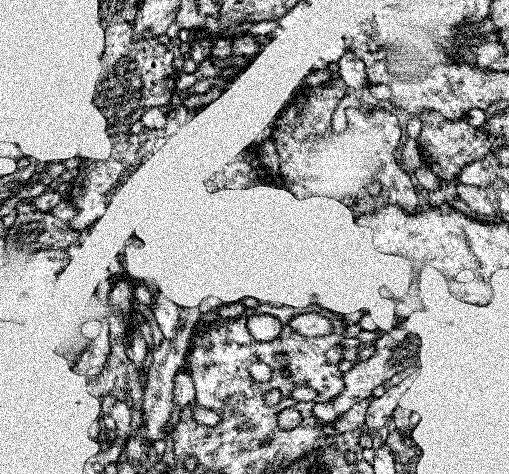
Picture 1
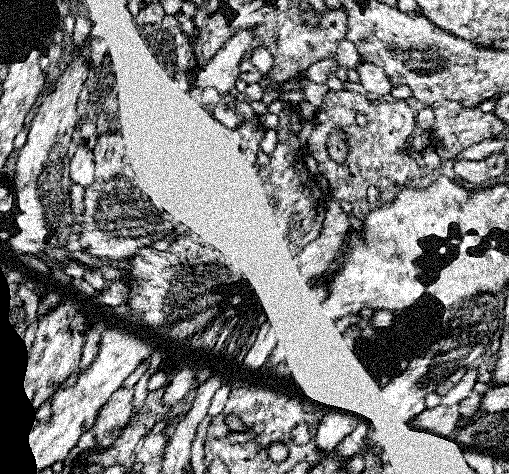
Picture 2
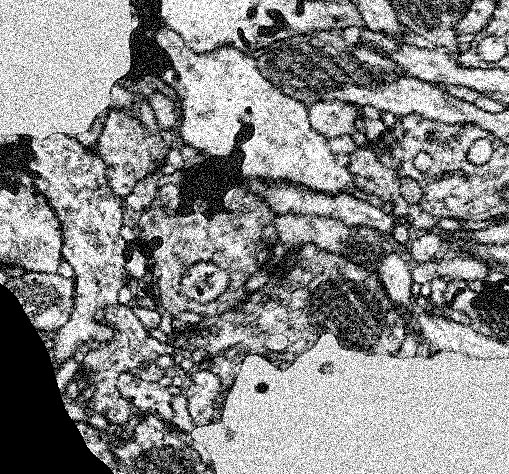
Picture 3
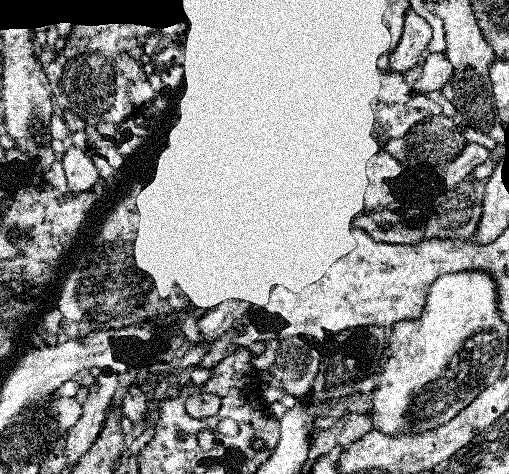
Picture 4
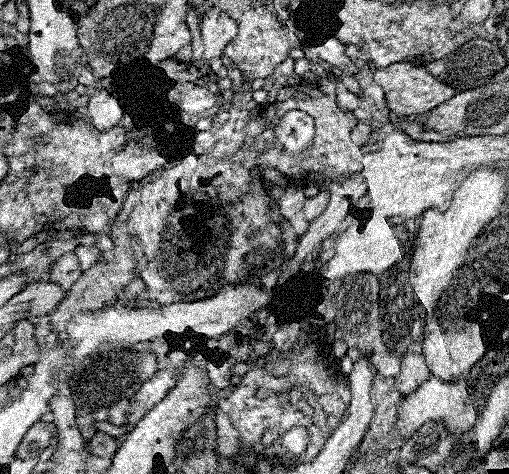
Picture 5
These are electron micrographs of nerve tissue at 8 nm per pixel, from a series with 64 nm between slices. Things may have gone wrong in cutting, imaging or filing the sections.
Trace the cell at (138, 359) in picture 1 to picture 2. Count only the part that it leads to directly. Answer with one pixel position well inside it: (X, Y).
(180, 386)

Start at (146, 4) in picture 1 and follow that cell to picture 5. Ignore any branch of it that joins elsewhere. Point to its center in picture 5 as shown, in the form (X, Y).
(218, 29)

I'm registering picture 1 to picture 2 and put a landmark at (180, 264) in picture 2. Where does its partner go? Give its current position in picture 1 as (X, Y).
(135, 157)

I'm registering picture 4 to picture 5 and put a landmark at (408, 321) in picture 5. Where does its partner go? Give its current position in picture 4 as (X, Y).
(357, 381)

